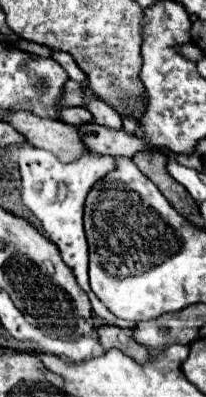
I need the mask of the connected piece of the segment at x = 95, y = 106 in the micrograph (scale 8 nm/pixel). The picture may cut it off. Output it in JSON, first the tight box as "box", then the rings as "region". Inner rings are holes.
{"box":[87,99,121,129],"region":[[[93,99],[87,109],[93,113],[95,117],[95,123],[103,125],[103,127],[109,127],[109,129],[121,129],[121,115],[117,115],[117,111],[113,111],[109,105],[105,105],[103,101],[97,101]]]}

